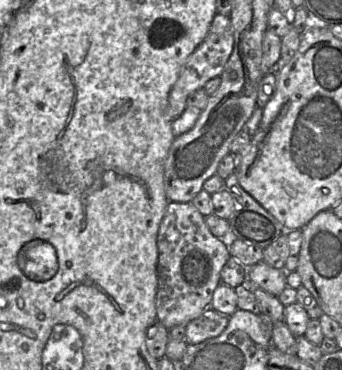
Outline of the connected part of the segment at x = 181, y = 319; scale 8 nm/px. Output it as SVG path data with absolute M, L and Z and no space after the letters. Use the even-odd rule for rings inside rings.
M169 201L157 234L158 288L156 293L157 322L168 330L176 325L187 325L210 307L213 293L221 283L221 271L231 255L227 239L215 237L206 225L205 217L191 202Z

